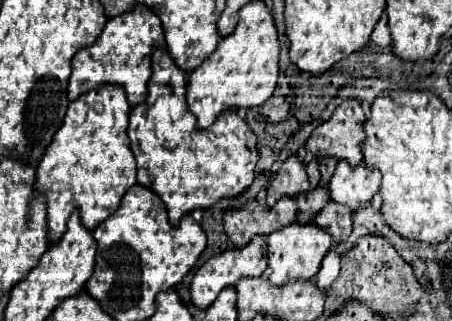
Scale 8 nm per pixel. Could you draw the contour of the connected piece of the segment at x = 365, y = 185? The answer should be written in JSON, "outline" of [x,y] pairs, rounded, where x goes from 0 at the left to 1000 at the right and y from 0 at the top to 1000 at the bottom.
{"outline":[[[754,498],[728,567],[728,598],[741,636],[768,642],[777,660],[790,660],[821,636],[830,598],[838,592],[838,573],[838,530],[808,523],[803,511],[777,523],[763,498]]]}

